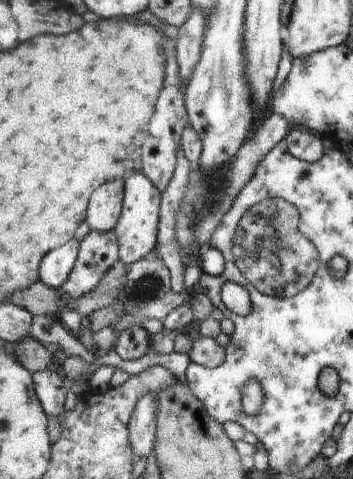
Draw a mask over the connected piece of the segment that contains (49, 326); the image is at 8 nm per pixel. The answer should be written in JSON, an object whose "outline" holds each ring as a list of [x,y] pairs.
{"outline":[[[36,315],[31,323],[28,333],[30,337],[40,341],[42,345],[53,343],[63,347],[66,357],[80,356],[87,364],[96,363],[96,355],[88,351],[86,347],[69,332],[57,317]]]}

